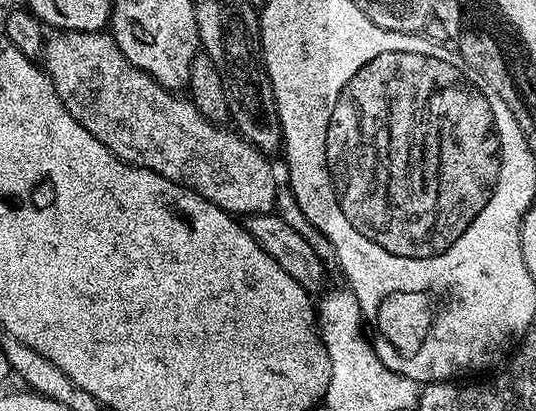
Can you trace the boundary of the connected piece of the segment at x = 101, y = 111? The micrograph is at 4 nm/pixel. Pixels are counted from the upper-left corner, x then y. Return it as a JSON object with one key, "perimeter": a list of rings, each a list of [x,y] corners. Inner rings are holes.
{"perimeter":[[[83,30],[58,32],[45,39],[45,46],[40,55],[41,65],[52,80],[64,108],[74,119],[100,144],[104,144],[125,162],[133,166],[143,166],[176,184],[189,190],[195,190],[221,210],[235,216],[251,214],[269,214],[276,206],[276,192],[279,183],[274,182],[274,170],[270,167],[271,159],[233,129],[223,128],[219,123],[205,118],[181,93],[161,86],[151,74],[145,74],[122,55],[109,33],[89,34]]]}

